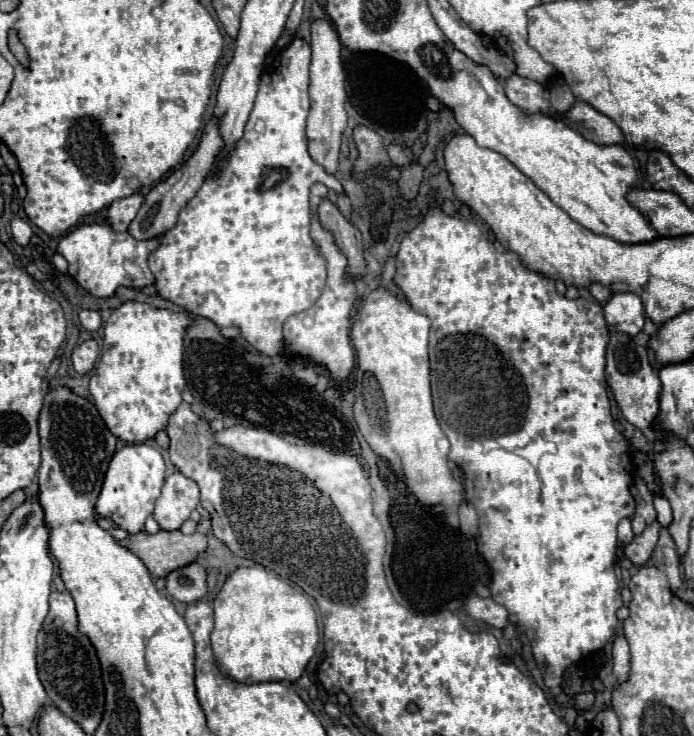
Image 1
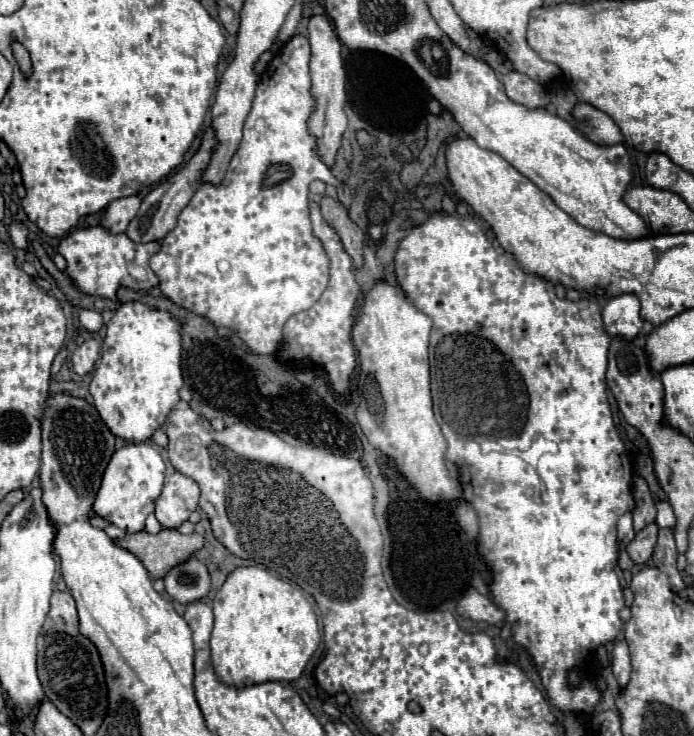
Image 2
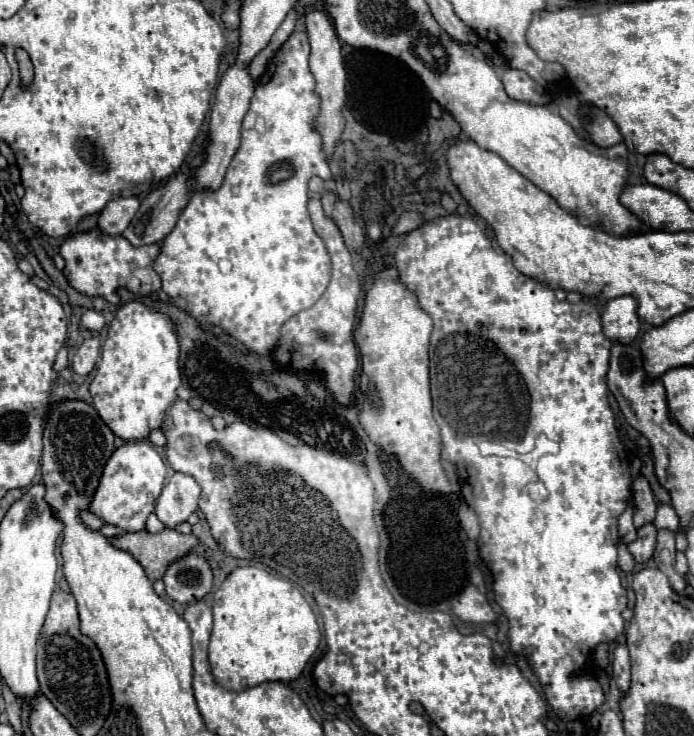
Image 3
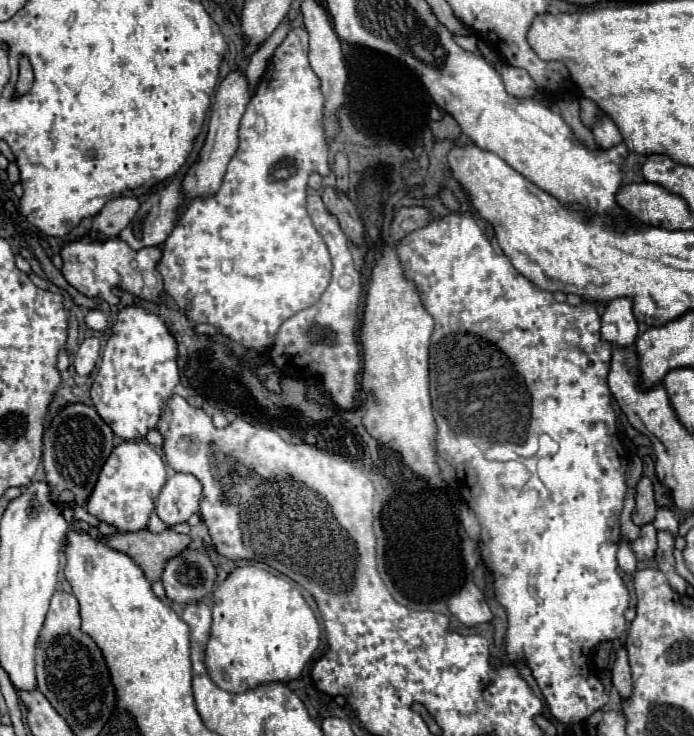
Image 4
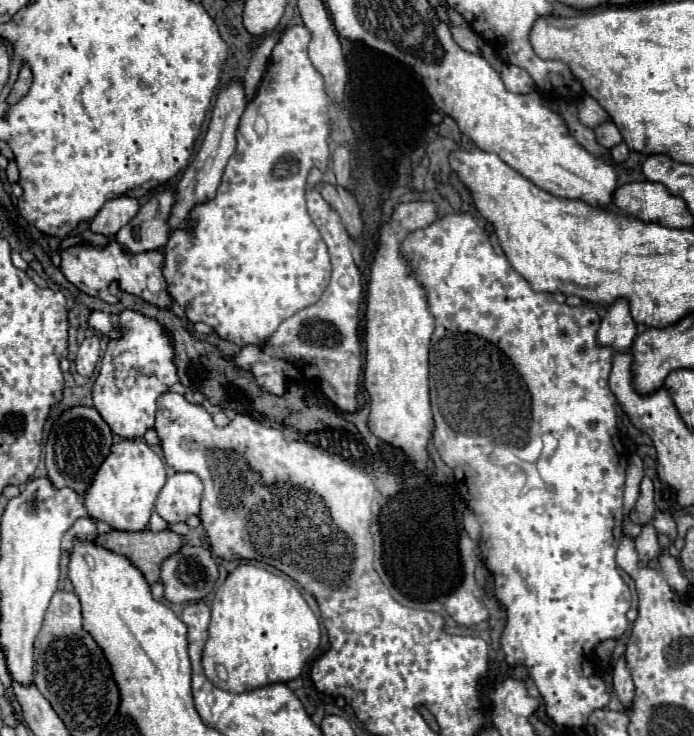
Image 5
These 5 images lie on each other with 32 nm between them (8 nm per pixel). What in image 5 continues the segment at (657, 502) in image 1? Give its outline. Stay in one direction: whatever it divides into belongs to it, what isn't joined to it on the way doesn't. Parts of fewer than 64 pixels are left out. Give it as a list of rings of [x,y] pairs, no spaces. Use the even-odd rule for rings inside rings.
[[[658,512],[652,520],[654,528],[660,532],[660,534],[668,534],[672,540],[677,538],[676,522],[674,518],[668,514],[668,512]]]

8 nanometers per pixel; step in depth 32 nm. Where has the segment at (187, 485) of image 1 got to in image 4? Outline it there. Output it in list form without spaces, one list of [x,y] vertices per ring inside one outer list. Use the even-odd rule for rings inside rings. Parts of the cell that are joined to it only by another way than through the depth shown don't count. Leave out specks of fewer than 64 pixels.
[[[174,474],[156,498],[156,514],[168,526],[186,522],[198,512],[202,486],[192,474]]]

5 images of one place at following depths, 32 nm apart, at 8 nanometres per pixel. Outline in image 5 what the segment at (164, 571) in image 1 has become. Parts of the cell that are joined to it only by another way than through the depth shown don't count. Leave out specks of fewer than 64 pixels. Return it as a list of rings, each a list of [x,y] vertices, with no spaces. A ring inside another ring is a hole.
[[[112,530],[102,536],[98,534],[96,542],[116,554],[130,558],[132,564],[142,570],[144,578],[150,584],[154,584],[160,580],[162,560],[176,554],[186,544],[186,536],[180,536],[172,530],[164,530],[164,532],[150,532],[150,530],[118,532],[118,530]]]

